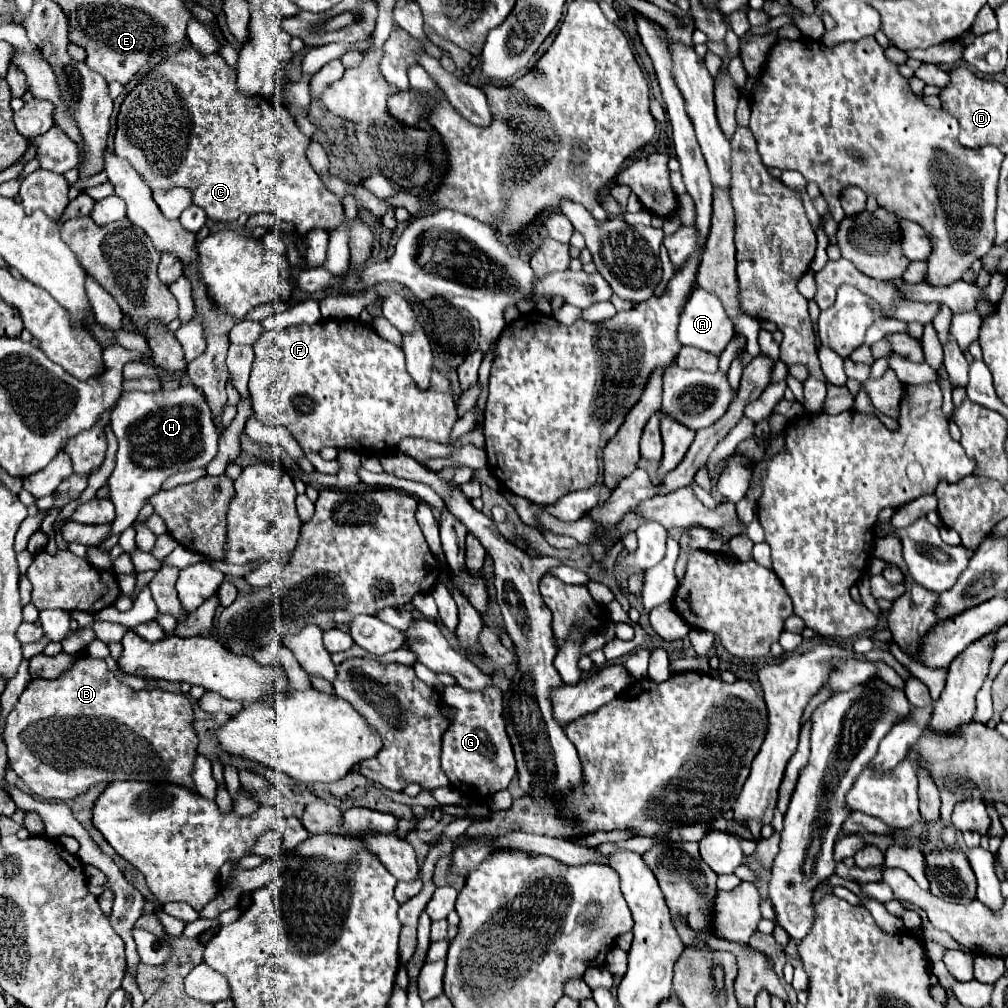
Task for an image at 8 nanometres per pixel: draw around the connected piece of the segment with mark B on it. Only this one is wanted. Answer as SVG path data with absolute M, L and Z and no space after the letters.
M89 655L79 657L75 667L53 681L31 679L7 717L5 745L13 771L45 801L75 799L101 781L111 783L119 779L177 783L195 789L191 769L197 757L197 733L193 729L189 699L183 693L167 693L161 689L133 691L109 671L103 659Z

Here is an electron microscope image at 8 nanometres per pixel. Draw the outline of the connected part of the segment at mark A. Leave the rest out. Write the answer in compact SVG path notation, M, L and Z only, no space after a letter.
M695 287L681 313L681 345L691 345L721 355L721 351L733 339L733 335L735 327L729 315L725 313L725 307L719 301L719 297L715 293Z

